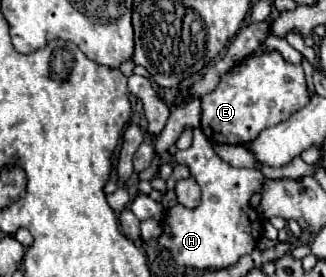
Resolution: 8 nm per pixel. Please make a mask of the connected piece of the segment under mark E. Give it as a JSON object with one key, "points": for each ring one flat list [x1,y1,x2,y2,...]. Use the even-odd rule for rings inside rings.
{"points":[[260,45,254,53,226,71,214,91,202,97,202,131,212,143,246,145,264,129,292,117,292,113,306,107,308,101,310,93,306,89,304,69,284,61,278,51,268,53,266,47]]}

